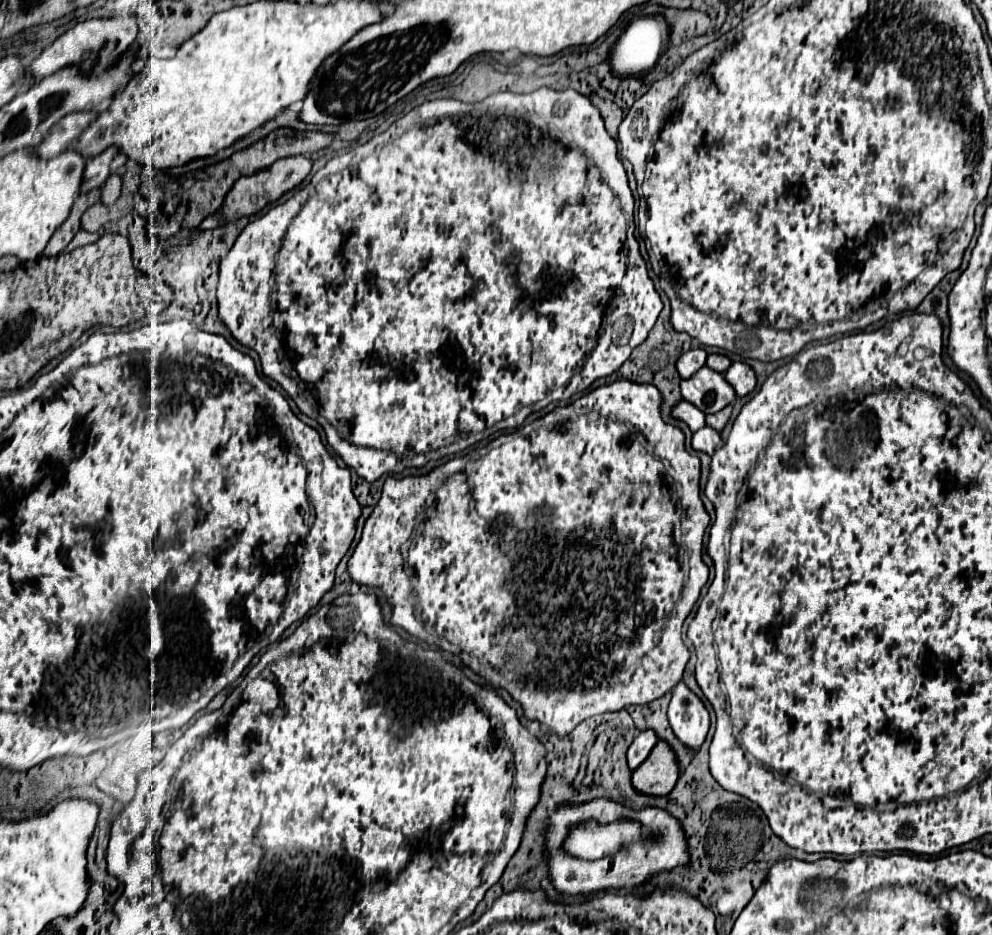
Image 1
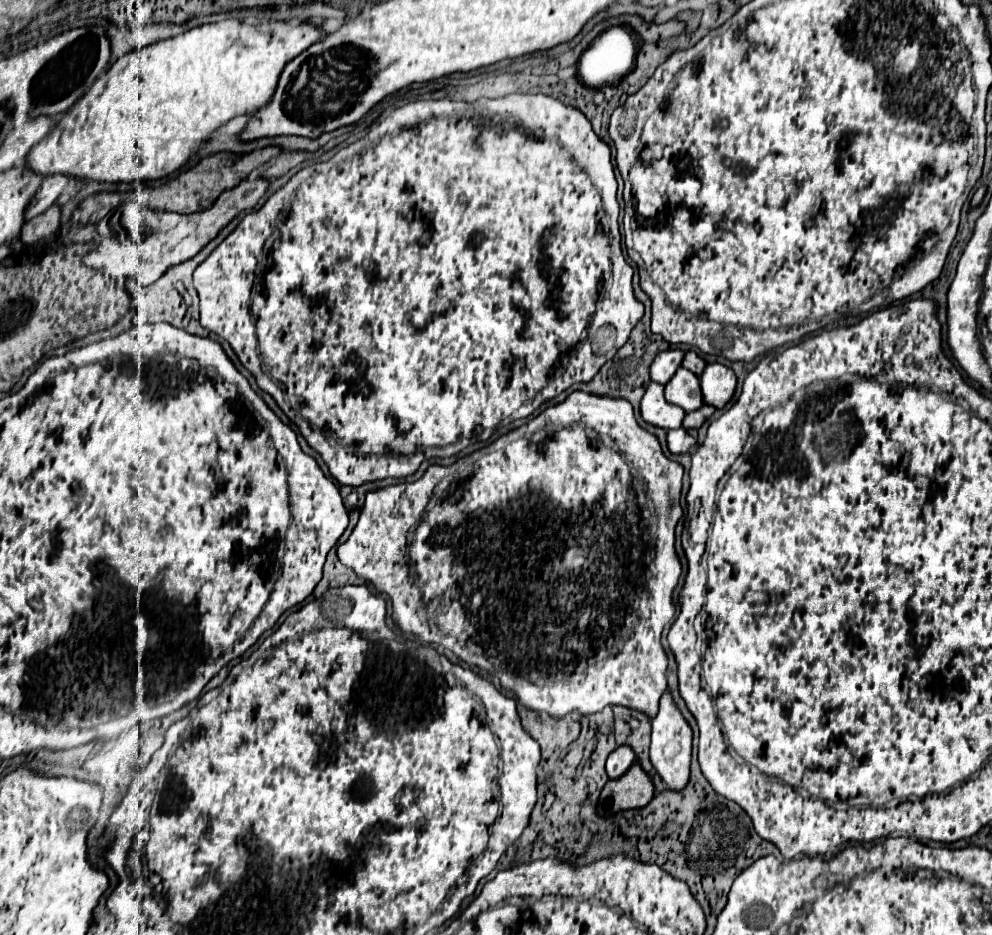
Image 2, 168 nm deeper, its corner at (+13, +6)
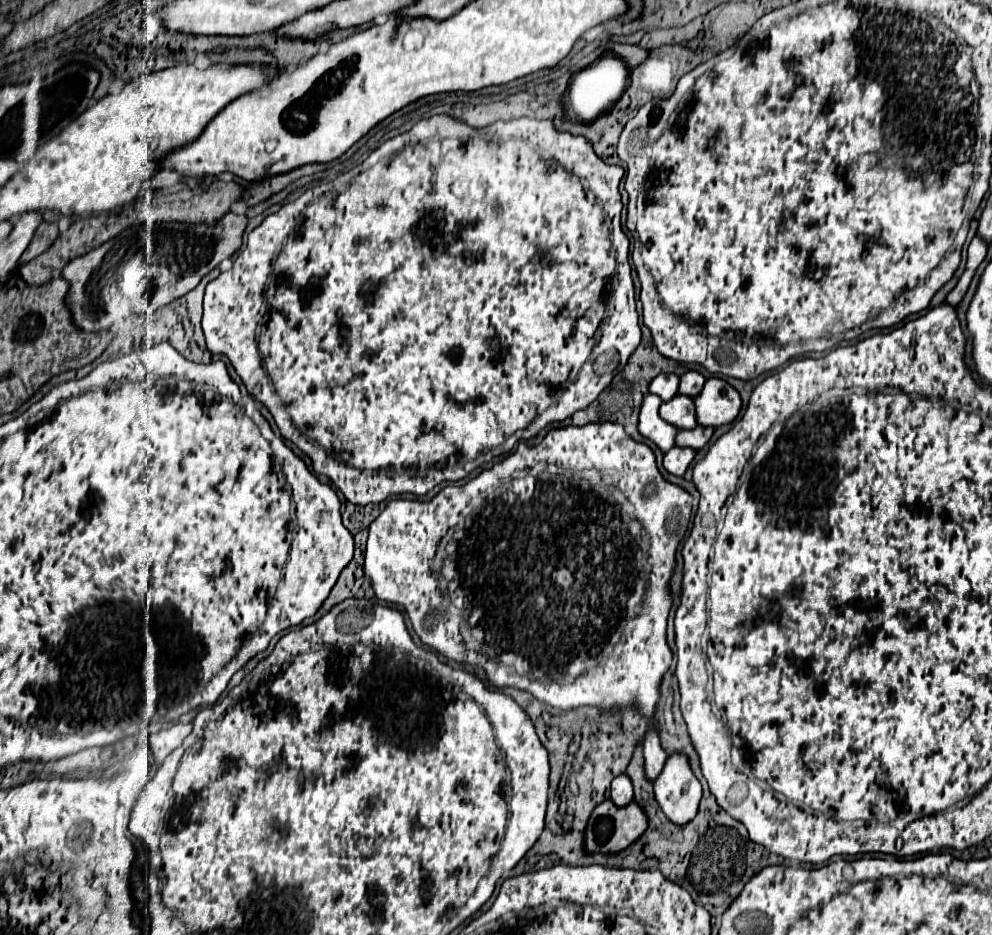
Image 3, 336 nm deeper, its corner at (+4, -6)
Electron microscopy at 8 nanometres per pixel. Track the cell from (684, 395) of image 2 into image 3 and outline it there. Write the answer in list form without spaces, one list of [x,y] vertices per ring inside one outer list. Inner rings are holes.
[[[677,394],[669,402],[663,402],[659,408],[659,416],[665,418],[667,424],[673,424],[679,430],[691,430],[697,426],[693,398],[689,398],[689,396]]]

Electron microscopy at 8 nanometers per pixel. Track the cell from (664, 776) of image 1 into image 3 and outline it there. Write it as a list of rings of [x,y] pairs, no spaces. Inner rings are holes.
[[[605,800],[591,812],[583,844],[589,854],[613,854],[627,848],[645,830],[647,816],[635,802],[627,808],[617,808],[611,800]]]

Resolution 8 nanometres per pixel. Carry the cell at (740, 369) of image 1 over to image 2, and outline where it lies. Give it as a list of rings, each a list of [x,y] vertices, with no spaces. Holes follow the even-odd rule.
[[[714,362],[714,364],[708,364],[706,370],[700,374],[700,386],[702,386],[704,402],[716,408],[722,408],[734,396],[736,374],[732,368],[720,362]]]

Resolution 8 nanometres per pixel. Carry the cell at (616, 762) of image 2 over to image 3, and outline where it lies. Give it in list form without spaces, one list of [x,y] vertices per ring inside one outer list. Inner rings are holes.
[[[621,774],[621,776],[617,776],[613,780],[613,784],[611,784],[611,800],[619,808],[633,802],[633,784],[625,774]]]

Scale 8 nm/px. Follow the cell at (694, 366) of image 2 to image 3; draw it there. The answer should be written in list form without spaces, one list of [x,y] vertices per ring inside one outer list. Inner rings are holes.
[[[685,372],[679,382],[679,394],[695,398],[701,392],[703,384],[705,384],[705,378],[699,372]]]

